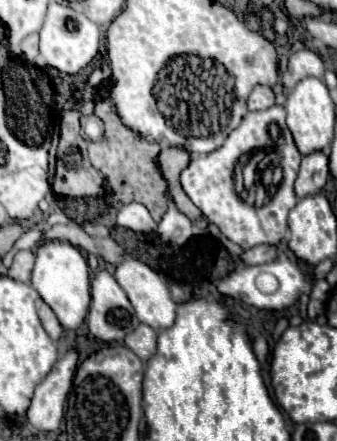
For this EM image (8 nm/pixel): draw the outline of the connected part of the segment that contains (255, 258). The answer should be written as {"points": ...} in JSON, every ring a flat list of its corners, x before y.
{"points":[[256,245,240,255,240,259,246,265,264,265,264,263,272,261,274,257,276,257,276,247,270,247,270,245]]}

